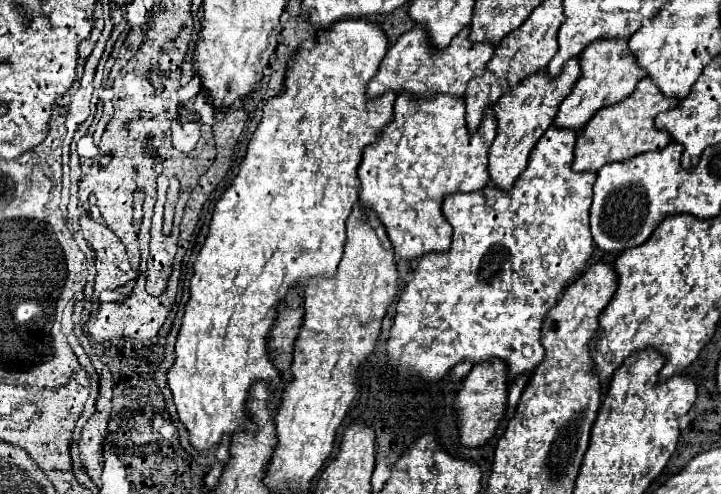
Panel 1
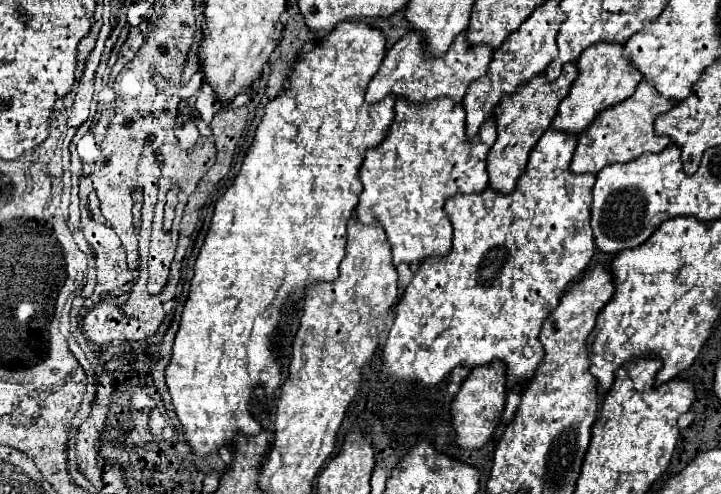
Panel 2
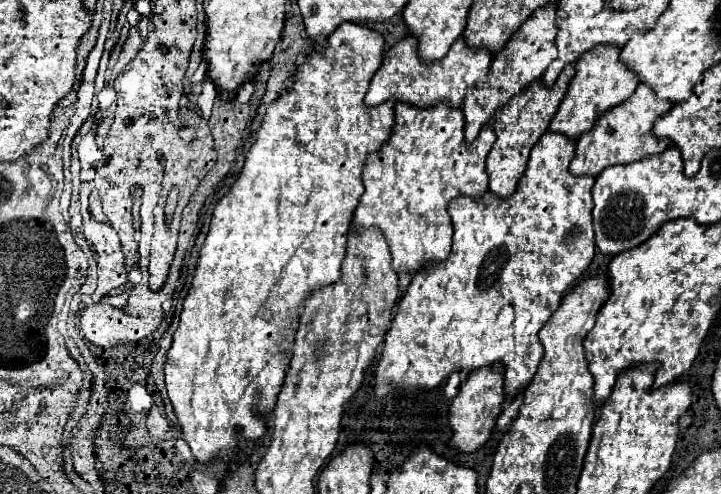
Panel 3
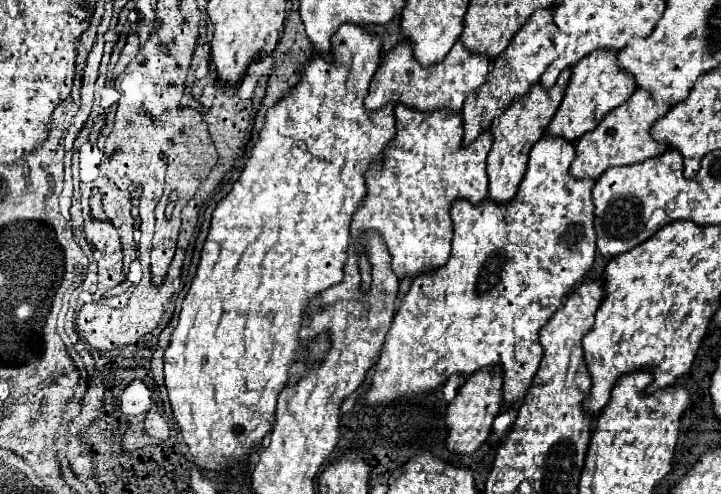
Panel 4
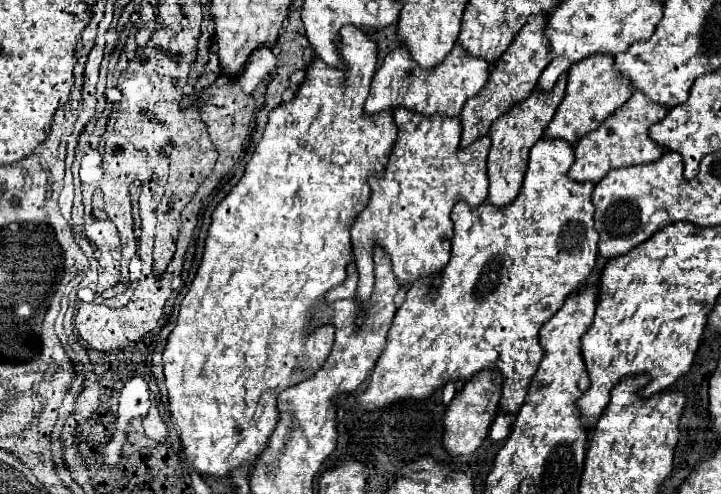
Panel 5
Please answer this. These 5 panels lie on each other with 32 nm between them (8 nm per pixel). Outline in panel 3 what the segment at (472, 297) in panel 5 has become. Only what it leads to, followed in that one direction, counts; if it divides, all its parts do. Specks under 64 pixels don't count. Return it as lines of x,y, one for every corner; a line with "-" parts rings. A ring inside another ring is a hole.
546,132
538,144
532,148
530,152
530,160
528,160
528,168
524,172
524,176
518,182
518,188
512,196
508,198
498,198
492,192
486,192
480,198
470,198
470,196
456,196
450,200
448,204
448,214
452,218
452,226
454,226
454,238
452,238
452,252
446,260
442,262
430,262
426,268
418,270
406,290
406,294
402,296
402,300
398,302
398,312
392,320
392,328
386,334
386,342
384,342
384,352
382,352
382,360
378,364
376,370
376,398
386,396
390,390
394,388
404,388
404,390
416,390
416,388
436,388
440,382
444,382
454,370
476,370
480,366
488,366
494,362
502,362
506,366
506,382
504,382
504,390
506,396
516,396
520,394
526,384
530,384
530,380
536,374
536,368
544,356
544,348
538,340
538,332
540,328
546,324
546,320
552,316
552,312
560,306
562,294
566,290
570,290
576,280
584,274
584,270
590,266
592,258
594,258
594,230
592,230
592,186
594,186
594,178
592,176
572,176
568,166
574,158
574,138
568,138
564,134
556,134
556,132

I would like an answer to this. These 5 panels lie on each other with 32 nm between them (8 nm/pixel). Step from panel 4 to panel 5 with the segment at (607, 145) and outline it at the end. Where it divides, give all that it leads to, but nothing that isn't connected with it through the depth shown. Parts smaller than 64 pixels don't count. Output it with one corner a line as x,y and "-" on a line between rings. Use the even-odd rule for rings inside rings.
636,90
624,106
620,106
612,116
608,116
596,130
592,130
592,132
588,132
586,136
580,138
580,142
574,148
576,160
574,160
568,176
576,182
588,180
588,182
596,184
612,168
648,164
648,162
658,160
662,156
664,148
648,136
648,128
652,124
656,124
660,118
664,118
666,112
668,112
666,108
652,102
644,92

